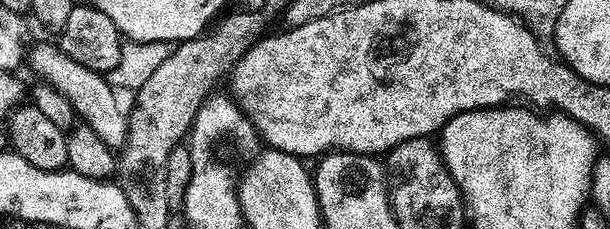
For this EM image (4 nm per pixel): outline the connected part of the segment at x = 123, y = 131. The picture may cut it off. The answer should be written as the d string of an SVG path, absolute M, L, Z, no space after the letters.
M56 44L39 45L34 51L28 54L28 64L33 64L33 69L37 75L55 87L59 95L63 95L71 103L74 114L107 143L107 147L114 151L121 151L125 148L129 140L129 119L126 110L121 110L121 105L117 102L118 90L108 84L106 78L100 73L95 73L75 63Z

